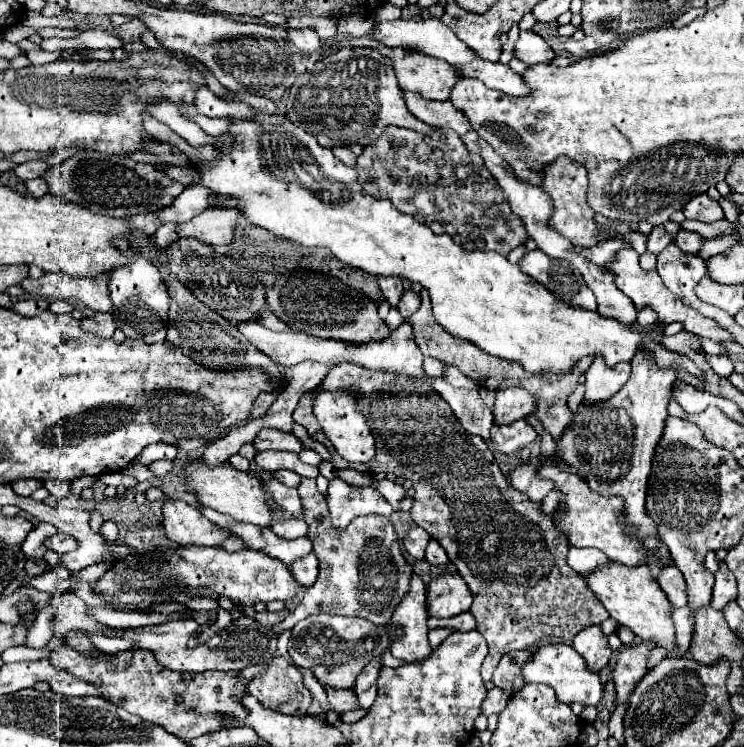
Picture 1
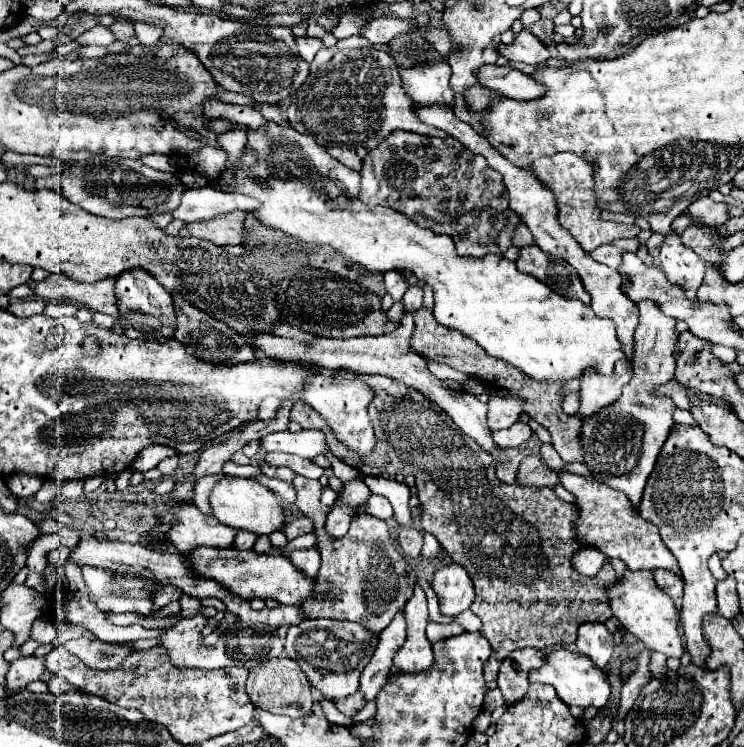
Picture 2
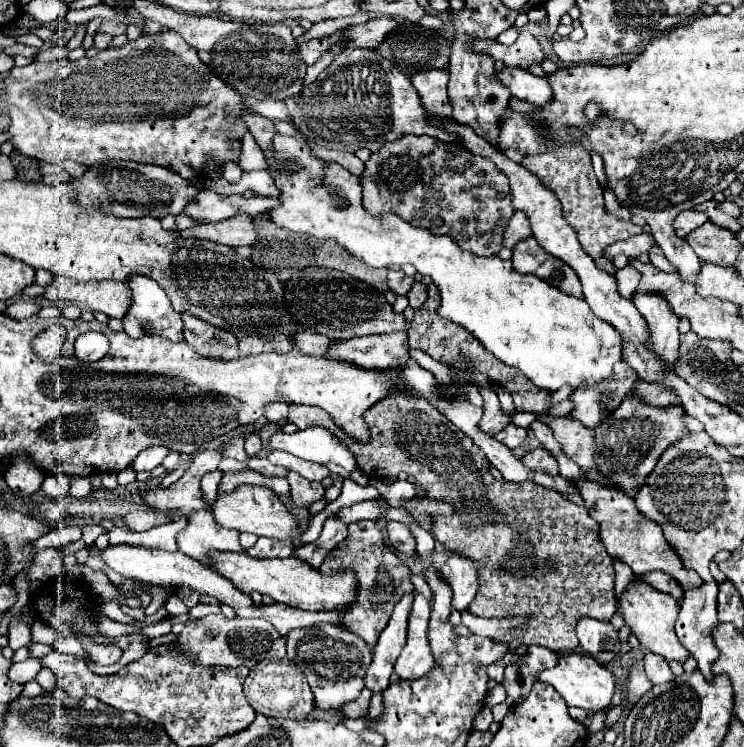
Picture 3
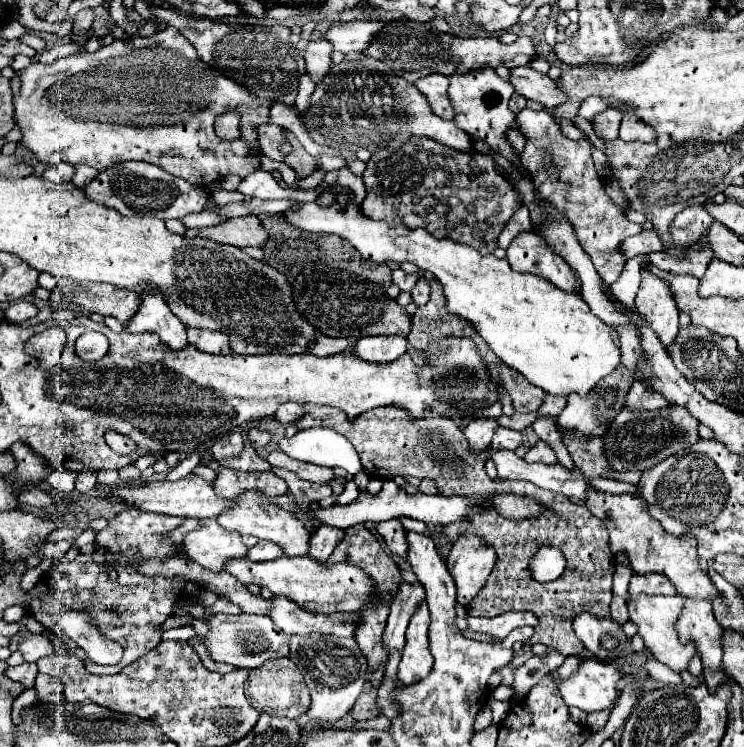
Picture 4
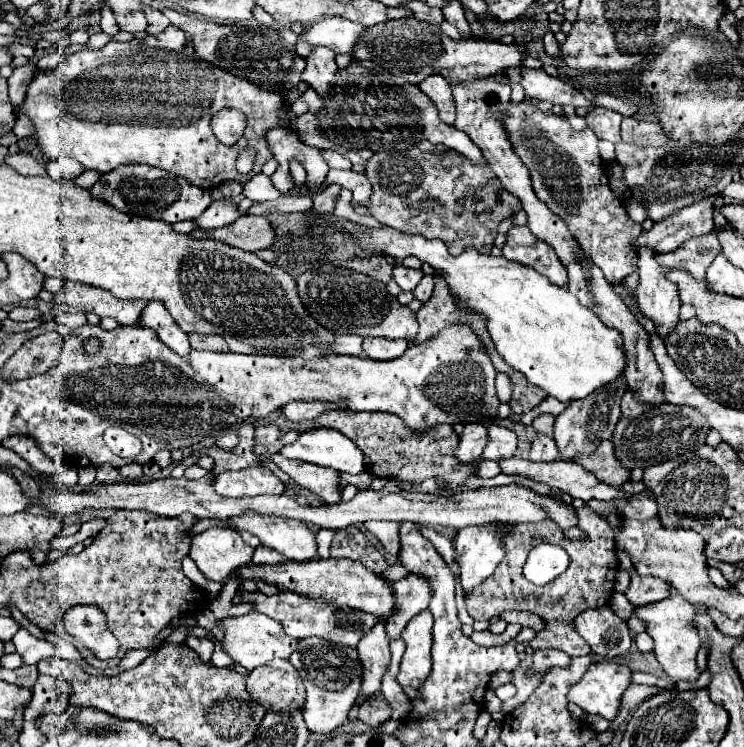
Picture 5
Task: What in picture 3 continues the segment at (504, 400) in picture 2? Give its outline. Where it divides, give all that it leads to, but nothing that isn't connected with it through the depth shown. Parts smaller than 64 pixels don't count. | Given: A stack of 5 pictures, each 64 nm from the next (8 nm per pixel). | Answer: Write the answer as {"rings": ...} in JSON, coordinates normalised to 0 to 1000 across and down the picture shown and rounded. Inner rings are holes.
{"rings":[[[645,517],[642,519],[648,533],[651,533],[651,557],[645,562],[645,573],[651,578],[656,578],[659,584],[664,584],[667,578],[675,578],[685,565],[688,565],[688,557],[691,552],[677,552],[672,538],[669,538],[669,530],[664,522],[659,519],[651,519]]]}

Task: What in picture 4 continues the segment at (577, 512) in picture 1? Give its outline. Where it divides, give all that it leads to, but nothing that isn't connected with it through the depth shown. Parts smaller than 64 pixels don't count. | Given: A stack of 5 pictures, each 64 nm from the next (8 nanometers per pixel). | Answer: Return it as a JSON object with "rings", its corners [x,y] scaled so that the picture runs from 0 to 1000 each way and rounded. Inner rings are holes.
{"rings":[[[801,653],[801,659],[790,659],[788,664],[788,677],[796,688],[801,688],[820,718],[820,736],[823,742],[841,742],[847,750],[847,758],[855,768],[874,768],[874,766],[884,766],[892,768],[903,776],[903,782],[909,784],[911,795],[917,798],[927,798],[927,801],[957,801],[962,798],[962,787],[954,779],[952,771],[946,771],[946,766],[938,758],[938,744],[935,744],[935,723],[933,720],[909,720],[909,718],[898,718],[892,712],[892,707],[887,704],[884,696],[879,696],[871,685],[868,685],[868,675],[866,669],[855,667],[852,661],[817,661]]]}

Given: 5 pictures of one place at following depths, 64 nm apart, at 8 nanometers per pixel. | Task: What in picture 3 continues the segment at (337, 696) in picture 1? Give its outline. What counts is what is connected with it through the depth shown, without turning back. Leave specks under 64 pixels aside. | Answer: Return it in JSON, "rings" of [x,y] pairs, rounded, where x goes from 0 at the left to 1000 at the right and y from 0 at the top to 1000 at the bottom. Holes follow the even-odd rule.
{"rings":[[[489,921],[489,924],[484,926],[484,932],[481,932],[478,937],[473,937],[473,940],[462,942],[462,948],[460,948],[457,953],[460,953],[462,959],[468,959],[468,961],[484,961],[484,959],[489,959],[489,956],[495,953],[497,932],[500,932],[500,926],[497,926],[495,921]]]}

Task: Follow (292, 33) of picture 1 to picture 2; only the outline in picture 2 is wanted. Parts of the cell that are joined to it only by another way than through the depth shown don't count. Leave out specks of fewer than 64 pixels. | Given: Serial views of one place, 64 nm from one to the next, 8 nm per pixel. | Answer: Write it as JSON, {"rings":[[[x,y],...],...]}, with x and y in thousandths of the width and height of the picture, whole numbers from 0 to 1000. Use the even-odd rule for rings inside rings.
{"rings":[[[403,48],[398,51],[398,59],[401,59],[401,70],[403,75],[411,80],[411,83],[419,83],[419,78],[425,75],[425,70],[430,67],[433,56],[427,51],[419,51],[419,48]]]}

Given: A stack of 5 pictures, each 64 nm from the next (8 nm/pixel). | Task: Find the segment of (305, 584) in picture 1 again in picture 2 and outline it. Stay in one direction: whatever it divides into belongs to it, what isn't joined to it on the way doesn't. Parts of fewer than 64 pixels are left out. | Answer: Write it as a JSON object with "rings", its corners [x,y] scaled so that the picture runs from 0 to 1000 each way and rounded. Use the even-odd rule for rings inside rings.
{"rings":[[[417,734],[417,736],[403,736],[403,739],[392,739],[392,755],[398,755],[398,760],[403,760],[403,766],[409,766],[409,771],[425,774],[427,760],[430,760],[430,742],[427,734]]]}

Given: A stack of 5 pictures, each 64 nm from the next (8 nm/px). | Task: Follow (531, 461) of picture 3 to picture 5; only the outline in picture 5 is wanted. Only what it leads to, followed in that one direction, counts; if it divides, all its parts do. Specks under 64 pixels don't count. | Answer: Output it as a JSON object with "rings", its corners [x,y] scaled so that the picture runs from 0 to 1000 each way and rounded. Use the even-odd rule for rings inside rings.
{"rings":[[[720,581],[710,616],[715,616],[715,618],[742,618],[742,616],[747,616],[747,592],[739,584]]]}

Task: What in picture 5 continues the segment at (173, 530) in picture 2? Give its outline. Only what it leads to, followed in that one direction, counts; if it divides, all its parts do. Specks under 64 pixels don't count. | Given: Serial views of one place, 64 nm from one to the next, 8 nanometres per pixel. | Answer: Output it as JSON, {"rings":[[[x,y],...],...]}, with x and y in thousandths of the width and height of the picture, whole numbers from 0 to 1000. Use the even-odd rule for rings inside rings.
{"rings":[[[280,707],[258,718],[255,747],[280,776],[301,779],[309,766],[339,750],[341,734],[328,728],[323,712],[309,707]]]}

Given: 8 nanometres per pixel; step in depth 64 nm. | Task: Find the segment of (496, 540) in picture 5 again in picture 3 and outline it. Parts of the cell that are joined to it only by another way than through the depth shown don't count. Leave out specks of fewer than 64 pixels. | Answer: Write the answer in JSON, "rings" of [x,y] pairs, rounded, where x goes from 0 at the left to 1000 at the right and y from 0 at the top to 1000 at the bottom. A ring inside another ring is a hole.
{"rings":[[[608,742],[591,760],[591,771],[597,771],[608,787],[608,817],[626,817],[642,790],[642,774],[634,750]]]}

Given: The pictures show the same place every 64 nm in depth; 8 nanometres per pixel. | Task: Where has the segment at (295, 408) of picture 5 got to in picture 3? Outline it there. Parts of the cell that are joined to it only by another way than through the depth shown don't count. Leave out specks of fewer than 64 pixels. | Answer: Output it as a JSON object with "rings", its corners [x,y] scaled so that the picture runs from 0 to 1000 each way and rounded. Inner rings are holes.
{"rings":[[[366,538],[366,541],[360,541],[360,546],[355,546],[355,557],[363,565],[379,562],[379,560],[384,560],[384,554],[387,554],[387,541],[379,541],[379,538]]]}

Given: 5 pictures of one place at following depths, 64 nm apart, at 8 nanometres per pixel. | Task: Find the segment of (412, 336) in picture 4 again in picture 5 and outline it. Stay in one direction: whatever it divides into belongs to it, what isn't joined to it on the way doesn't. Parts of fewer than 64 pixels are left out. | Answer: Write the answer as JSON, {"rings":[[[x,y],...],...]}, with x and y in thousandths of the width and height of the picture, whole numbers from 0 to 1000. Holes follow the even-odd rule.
{"rings":[[[589,367],[583,372],[581,399],[573,407],[567,407],[567,412],[559,418],[559,428],[565,434],[565,442],[554,452],[556,461],[578,455],[581,450],[586,450],[586,444],[599,439],[599,434],[626,434],[648,455],[656,477],[661,471],[661,455],[659,455],[659,450],[656,450],[653,439],[651,439],[651,428],[645,423],[640,423],[640,420],[618,415],[613,410],[613,404],[608,402],[608,394],[602,391],[602,380]]]}

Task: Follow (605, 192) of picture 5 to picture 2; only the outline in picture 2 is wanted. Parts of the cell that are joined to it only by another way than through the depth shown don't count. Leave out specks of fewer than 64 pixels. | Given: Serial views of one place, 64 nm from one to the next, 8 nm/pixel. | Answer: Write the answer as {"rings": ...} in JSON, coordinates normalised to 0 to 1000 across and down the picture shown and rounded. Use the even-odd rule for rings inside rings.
{"rings":[[[753,203],[737,212],[723,212],[718,217],[718,228],[720,228],[723,241],[731,249],[737,249],[747,262],[753,303],[761,305],[788,337],[796,337],[801,329],[825,324],[831,319],[852,319],[860,311],[855,300],[828,300],[828,297],[812,297],[806,292],[806,281],[798,276],[796,225],[780,209],[769,203]]]}

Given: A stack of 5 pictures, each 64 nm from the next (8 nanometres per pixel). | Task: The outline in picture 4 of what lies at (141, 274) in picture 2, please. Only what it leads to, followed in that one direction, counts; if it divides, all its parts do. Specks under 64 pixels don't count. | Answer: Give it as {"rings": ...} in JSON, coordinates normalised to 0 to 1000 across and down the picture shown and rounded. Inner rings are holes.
{"rings":[[[204,386],[204,391],[194,391],[183,423],[177,423],[167,442],[172,447],[207,444],[220,455],[220,461],[234,469],[242,469],[253,461],[247,434],[231,420],[226,404],[215,396],[215,391],[210,391],[210,386]]]}

